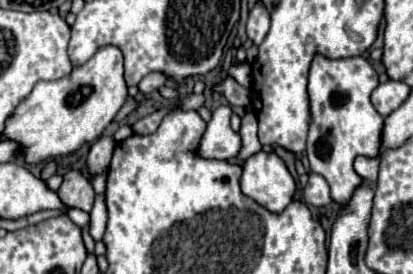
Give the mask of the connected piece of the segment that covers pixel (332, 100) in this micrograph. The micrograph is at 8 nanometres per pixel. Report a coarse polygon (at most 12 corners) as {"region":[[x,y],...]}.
{"region":[[315,56],[309,74],[311,172],[347,206],[377,158],[379,86],[357,56]]}

